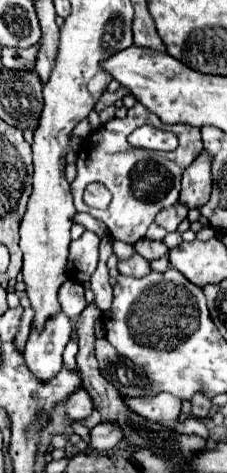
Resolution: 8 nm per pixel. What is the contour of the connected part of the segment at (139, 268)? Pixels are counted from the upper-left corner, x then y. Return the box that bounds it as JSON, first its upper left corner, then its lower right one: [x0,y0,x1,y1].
[119,255,149,277]

